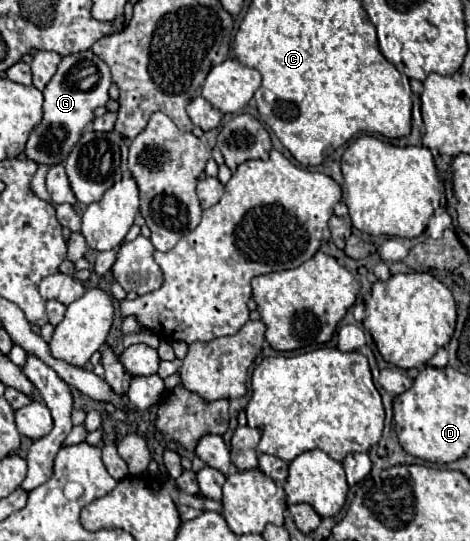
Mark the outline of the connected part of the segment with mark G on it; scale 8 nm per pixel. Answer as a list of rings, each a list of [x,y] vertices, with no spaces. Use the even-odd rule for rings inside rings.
[[[91,50],[65,56],[51,78],[51,84],[43,90],[45,102],[43,102],[43,120],[33,128],[29,134],[29,140],[25,144],[25,156],[37,164],[61,164],[71,154],[71,148],[79,142],[79,136],[83,134],[85,126],[93,122],[95,110],[99,106],[105,106],[109,100],[109,88],[111,88],[111,72],[107,64],[97,58]],[[89,78],[89,88],[83,86],[83,82]]]

